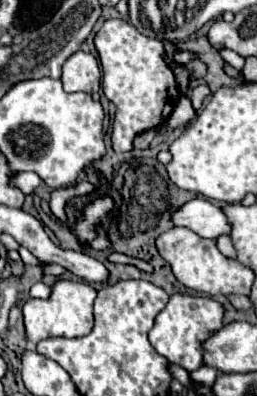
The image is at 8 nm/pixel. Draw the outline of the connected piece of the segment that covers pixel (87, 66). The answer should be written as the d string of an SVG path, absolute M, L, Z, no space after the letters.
M90 52L72 54L62 68L62 84L66 92L96 94L100 88L100 66Z

